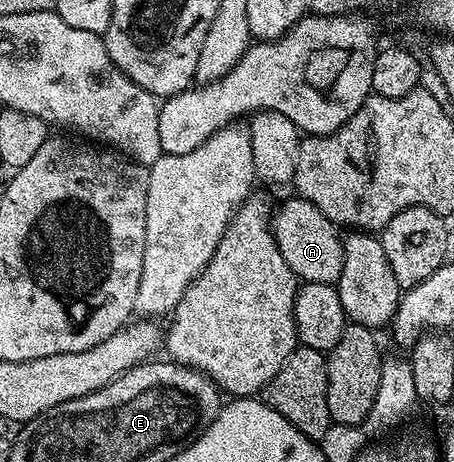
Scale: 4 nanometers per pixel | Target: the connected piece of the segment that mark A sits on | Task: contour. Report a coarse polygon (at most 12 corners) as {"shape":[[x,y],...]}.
{"shape":[[314,203],[275,206],[272,238],[301,281],[336,285],[341,230]]}

